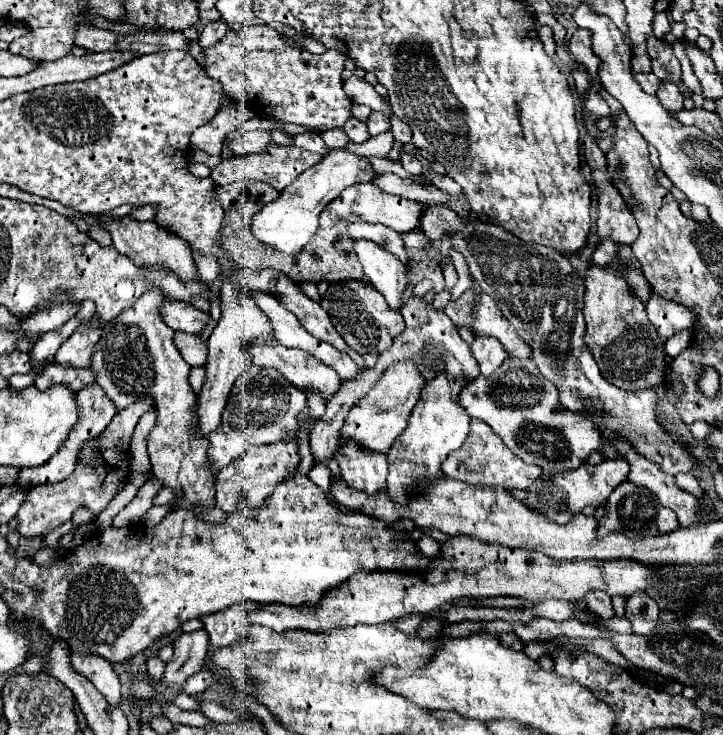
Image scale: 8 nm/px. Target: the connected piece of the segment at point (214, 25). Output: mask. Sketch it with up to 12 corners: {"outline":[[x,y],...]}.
{"outline":[[209,22],[199,36],[201,48],[213,46],[227,34],[229,24]]}

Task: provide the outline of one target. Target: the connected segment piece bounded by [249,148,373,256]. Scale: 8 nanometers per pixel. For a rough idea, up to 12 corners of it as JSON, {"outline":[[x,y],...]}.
{"outline":[[343,148],[253,216],[253,238],[299,254],[323,208],[357,182],[365,158]]}

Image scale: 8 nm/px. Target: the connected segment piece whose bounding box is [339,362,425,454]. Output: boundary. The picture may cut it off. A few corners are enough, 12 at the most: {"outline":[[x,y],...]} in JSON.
{"outline":[[397,362],[355,402],[339,446],[389,454],[425,380]]}

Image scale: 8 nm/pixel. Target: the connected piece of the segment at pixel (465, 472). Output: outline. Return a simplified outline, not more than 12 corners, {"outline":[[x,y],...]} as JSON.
{"outline":[[481,420],[443,462],[473,486],[525,490],[541,478]]}

